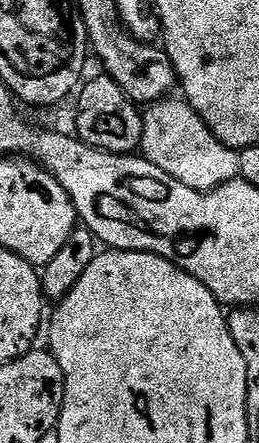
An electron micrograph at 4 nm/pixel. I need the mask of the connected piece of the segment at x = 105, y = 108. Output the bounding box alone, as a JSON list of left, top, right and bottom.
[76,75,144,154]

